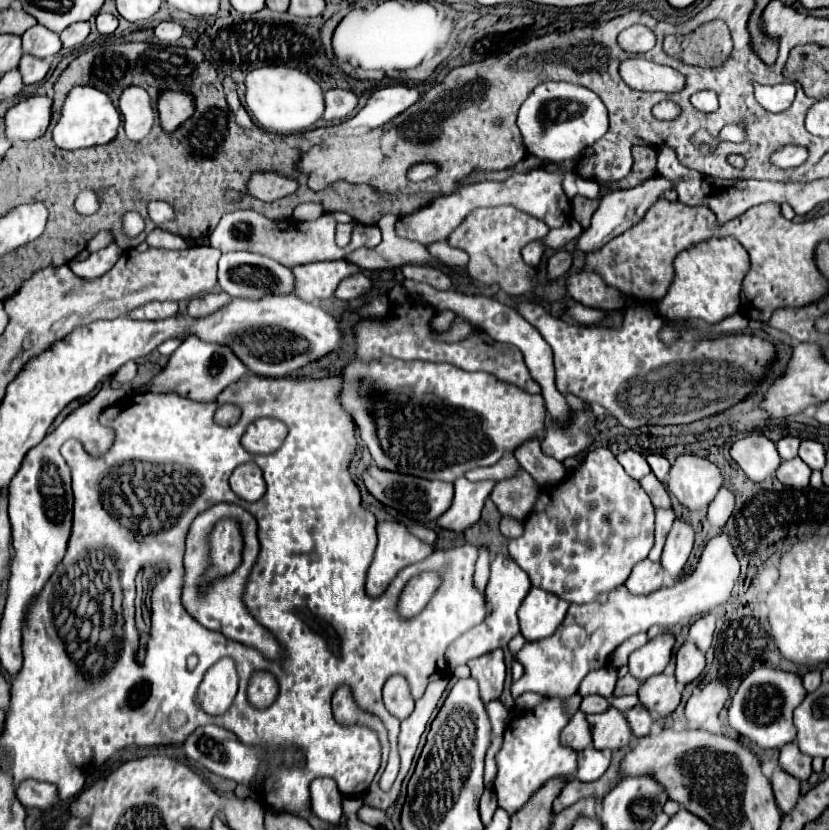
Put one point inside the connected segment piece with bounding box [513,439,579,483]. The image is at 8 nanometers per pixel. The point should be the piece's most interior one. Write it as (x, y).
(543, 469)

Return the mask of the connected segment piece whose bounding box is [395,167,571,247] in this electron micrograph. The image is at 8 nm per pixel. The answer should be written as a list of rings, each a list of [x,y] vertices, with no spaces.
[[[543,167],[513,173],[507,181],[479,181],[471,185],[463,185],[455,195],[439,197],[433,203],[417,209],[415,213],[403,215],[395,223],[395,231],[399,237],[417,241],[421,245],[431,245],[435,241],[445,241],[449,233],[461,225],[461,221],[477,207],[499,207],[503,203],[513,203],[513,207],[521,207],[521,211],[537,217],[547,223],[547,227],[561,227],[571,215],[571,201],[561,189],[561,177],[557,173],[547,173]]]

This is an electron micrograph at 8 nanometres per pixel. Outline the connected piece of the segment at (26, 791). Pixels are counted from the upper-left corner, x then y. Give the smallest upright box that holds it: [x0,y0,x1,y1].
[17,781,61,811]

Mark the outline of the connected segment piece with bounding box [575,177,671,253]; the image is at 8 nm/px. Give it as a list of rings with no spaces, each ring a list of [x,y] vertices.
[[[651,177],[647,179],[645,183],[633,187],[633,189],[617,189],[617,191],[611,191],[607,195],[601,197],[599,201],[599,207],[595,211],[595,217],[591,219],[591,225],[589,229],[585,229],[577,243],[575,243],[575,249],[579,251],[597,251],[599,247],[603,247],[607,241],[611,241],[613,237],[621,235],[623,231],[631,229],[631,225],[639,223],[639,219],[645,215],[647,207],[651,207],[651,203],[655,203],[655,199],[659,199],[663,195],[665,189],[671,189],[671,183],[667,183],[665,179],[657,179],[657,177]]]

